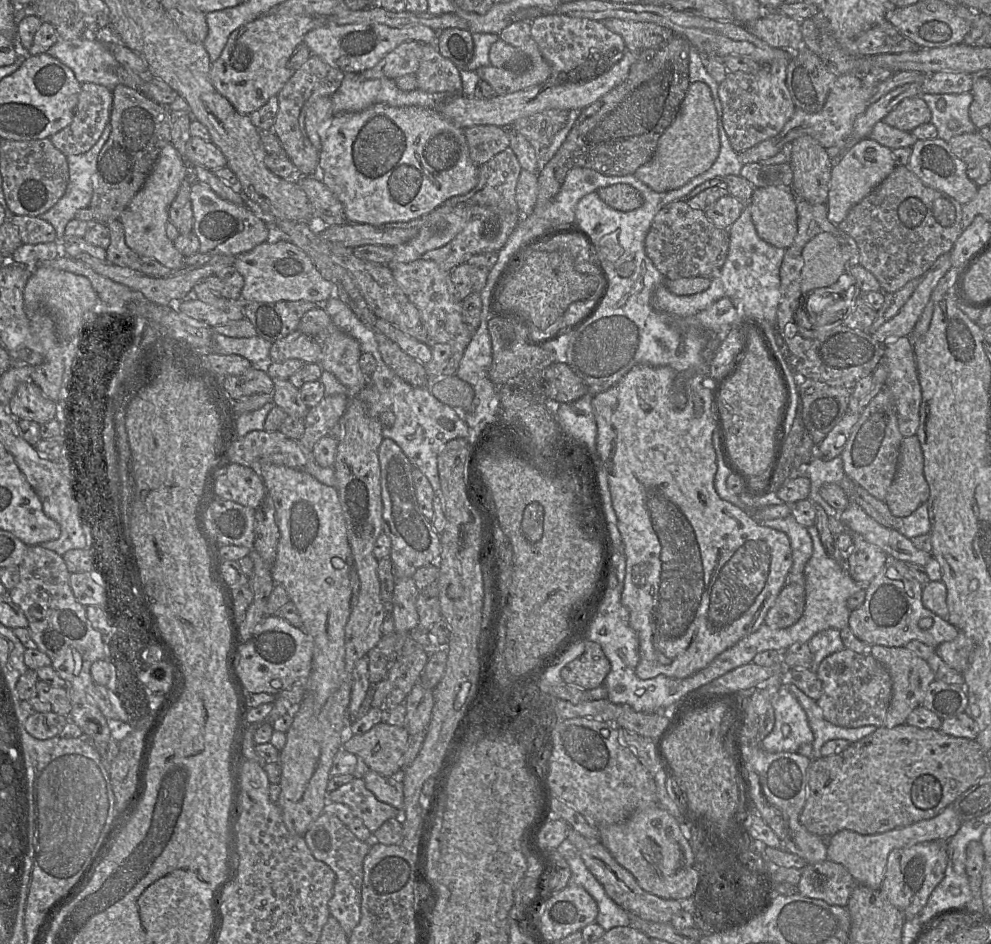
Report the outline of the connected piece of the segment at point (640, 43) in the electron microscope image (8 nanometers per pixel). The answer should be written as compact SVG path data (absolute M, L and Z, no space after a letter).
M617 18L605 19L602 22L609 30L622 37L626 50L634 52L657 47L675 35L672 30L650 22Z

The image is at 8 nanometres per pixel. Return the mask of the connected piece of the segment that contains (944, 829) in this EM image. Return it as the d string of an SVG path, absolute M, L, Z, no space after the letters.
M949 805L932 819L922 820L880 834L861 835L851 830L842 830L827 839L827 860L843 865L857 884L880 890L888 856L893 850L908 848L926 841L948 841L957 833L961 824L962 821L952 805Z

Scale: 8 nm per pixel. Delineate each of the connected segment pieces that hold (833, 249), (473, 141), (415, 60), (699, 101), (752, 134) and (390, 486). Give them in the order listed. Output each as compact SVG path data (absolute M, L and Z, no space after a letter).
M822 232L815 237L813 237L803 248L802 251L803 257L803 268L801 271L801 293L804 296L805 294L819 288L830 287L834 285L838 279L844 274L846 267L850 268L851 266L847 262L847 255L845 254L845 245L840 245L838 240L828 232Z
M493 124L474 125L464 128L471 160L482 165L509 147L507 128Z
M409 40L401 43L374 67L362 72L366 79L389 78L395 80L406 74L415 74L422 58L422 43Z
M702 81L692 82L674 121L658 140L653 157L640 166L634 175L655 192L678 189L707 171L717 159L719 149L717 113L711 90Z
M776 59L769 65L762 65L756 74L729 72L724 81L718 85L722 105L722 122L735 152L747 150L760 142L777 135L791 118L796 109L786 85L788 59Z
M384 438L378 450L378 457L379 457L380 472L381 472L380 484L381 484L381 495L382 495L382 502L383 502L383 532L387 536L389 536L389 538L391 539L392 547L391 547L390 559L393 563L393 574L395 576L395 582L396 582L397 578L412 577L415 571L420 567L423 567L432 563L437 563L437 560L439 559L440 553L441 553L440 534L438 534L435 531L432 522L426 519L426 517L423 515L420 509L420 506L418 504L417 497L416 497L416 491L415 491L414 481L413 481L413 476L412 476L414 465L404 454L402 449L393 440L389 438Z

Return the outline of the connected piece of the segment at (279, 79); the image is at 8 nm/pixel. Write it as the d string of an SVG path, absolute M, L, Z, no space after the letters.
M267 13L232 32L219 56L211 63L210 80L215 89L242 114L250 115L272 97L310 57L304 41L310 30L328 20L311 15Z

